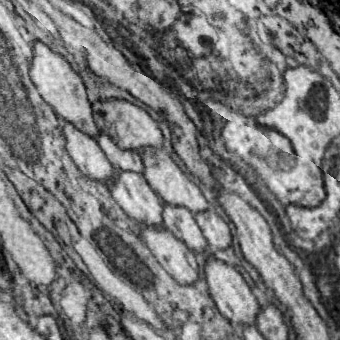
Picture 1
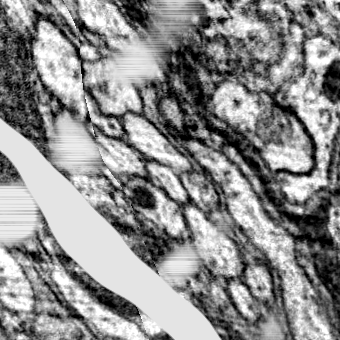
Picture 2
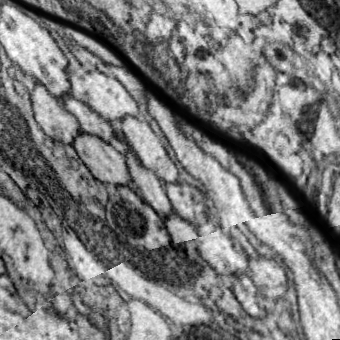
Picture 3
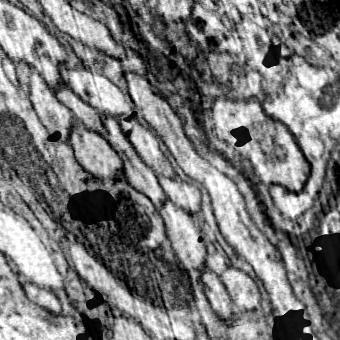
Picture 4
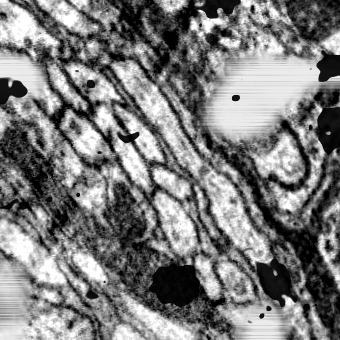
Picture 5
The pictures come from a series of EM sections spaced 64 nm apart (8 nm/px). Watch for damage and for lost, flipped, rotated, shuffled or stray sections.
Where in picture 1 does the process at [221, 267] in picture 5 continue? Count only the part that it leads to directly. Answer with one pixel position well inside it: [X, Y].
[270, 321]

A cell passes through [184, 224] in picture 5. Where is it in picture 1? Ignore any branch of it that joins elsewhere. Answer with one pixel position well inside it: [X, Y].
[236, 303]

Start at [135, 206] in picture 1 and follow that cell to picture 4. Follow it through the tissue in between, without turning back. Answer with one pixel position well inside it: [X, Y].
[96, 156]

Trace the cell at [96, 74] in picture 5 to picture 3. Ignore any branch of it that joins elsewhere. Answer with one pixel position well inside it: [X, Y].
[106, 96]

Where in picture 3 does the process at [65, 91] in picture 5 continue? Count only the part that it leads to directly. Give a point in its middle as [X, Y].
[91, 123]

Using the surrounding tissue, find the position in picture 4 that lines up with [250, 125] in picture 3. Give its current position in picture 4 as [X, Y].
[273, 104]

